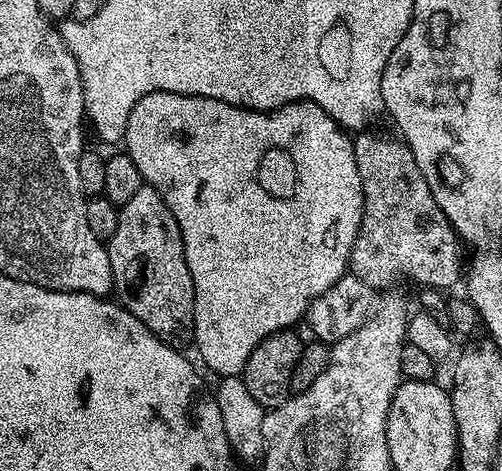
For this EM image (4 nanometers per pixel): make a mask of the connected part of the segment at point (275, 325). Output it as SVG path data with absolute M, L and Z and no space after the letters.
M149 92L131 110L127 118L123 137L124 151L139 166L142 181L155 189L163 198L167 210L175 218L179 226L179 234L183 242L183 250L187 258L187 270L191 270L191 282L195 286L195 326L193 340L197 344L197 352L201 360L217 375L217 378L235 376L244 373L247 358L251 358L251 350L275 332L289 330L296 320L300 321L309 304L323 294L341 276L346 275L349 266L349 255L353 243L359 234L359 226L363 218L363 186L359 178L359 166L355 166L355 150L350 133L336 124L323 110L323 106L315 106L310 100L296 100L293 104L284 104L271 112L256 112L250 108L231 106L227 102L208 100L202 96L188 96L174 92Z

